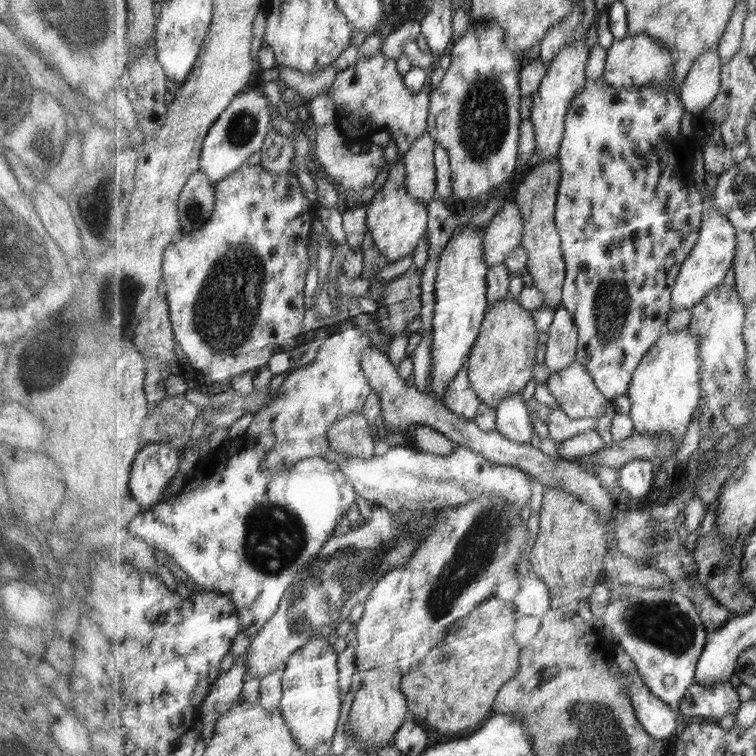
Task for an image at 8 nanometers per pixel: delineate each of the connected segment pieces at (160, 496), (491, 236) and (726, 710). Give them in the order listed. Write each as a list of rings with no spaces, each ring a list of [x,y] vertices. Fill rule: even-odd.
[[[168,442],[145,445],[134,460],[130,487],[143,511],[168,498],[171,480],[178,475],[182,452]]]
[[[514,200],[506,202],[485,227],[484,259],[488,267],[504,264],[516,248],[522,246],[525,218],[520,205]]]
[[[731,681],[711,687],[695,682],[679,704],[680,712],[689,720],[719,721],[728,714],[736,715],[741,707],[739,694]]]

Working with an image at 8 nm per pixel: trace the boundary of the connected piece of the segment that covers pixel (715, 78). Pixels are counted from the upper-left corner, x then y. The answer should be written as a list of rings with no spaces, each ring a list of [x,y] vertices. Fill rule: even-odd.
[[[716,48],[707,51],[696,60],[679,90],[680,99],[693,118],[699,118],[717,98],[721,85],[722,62]]]

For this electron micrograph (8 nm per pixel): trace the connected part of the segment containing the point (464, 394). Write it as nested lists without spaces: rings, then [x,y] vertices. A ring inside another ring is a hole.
[[[462,368],[460,374],[449,385],[448,390],[444,394],[444,403],[457,416],[474,420],[478,415],[478,408],[482,400],[476,393],[476,389],[472,387],[468,368]]]

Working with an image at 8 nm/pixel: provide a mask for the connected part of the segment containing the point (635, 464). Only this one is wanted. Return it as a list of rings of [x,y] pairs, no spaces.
[[[636,458],[618,469],[617,486],[626,497],[639,499],[653,488],[657,468],[651,459]]]

